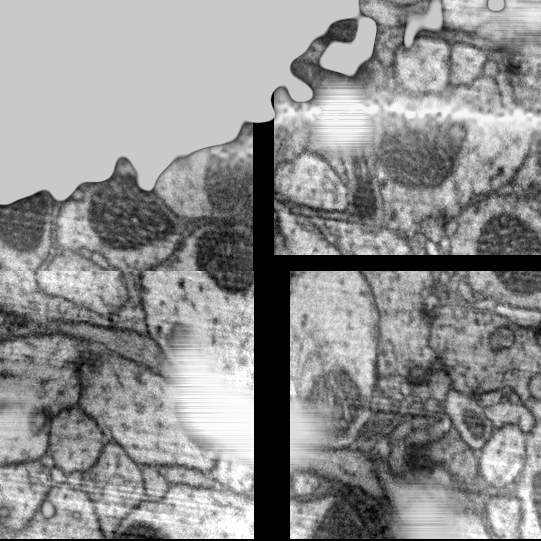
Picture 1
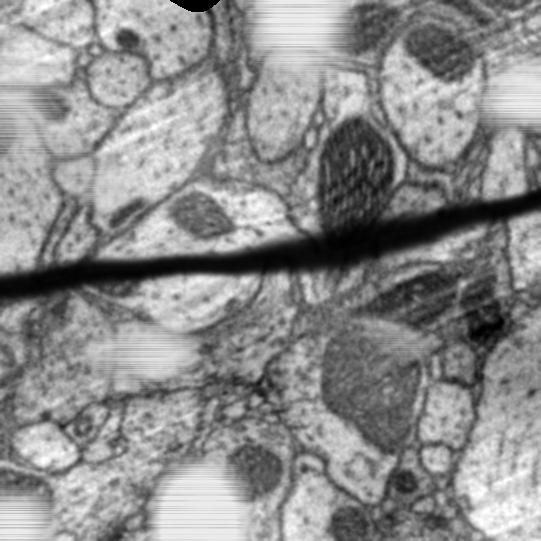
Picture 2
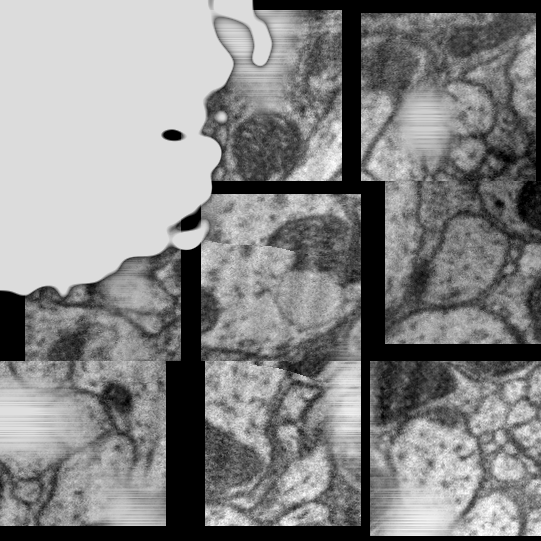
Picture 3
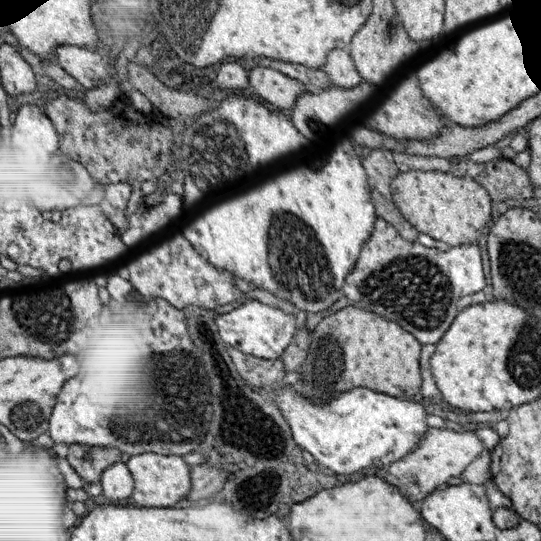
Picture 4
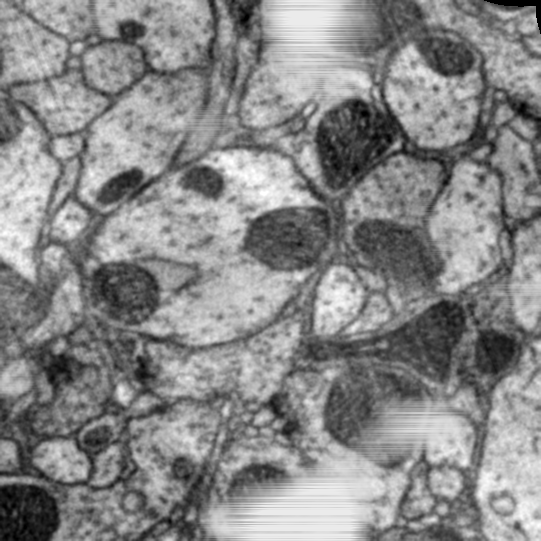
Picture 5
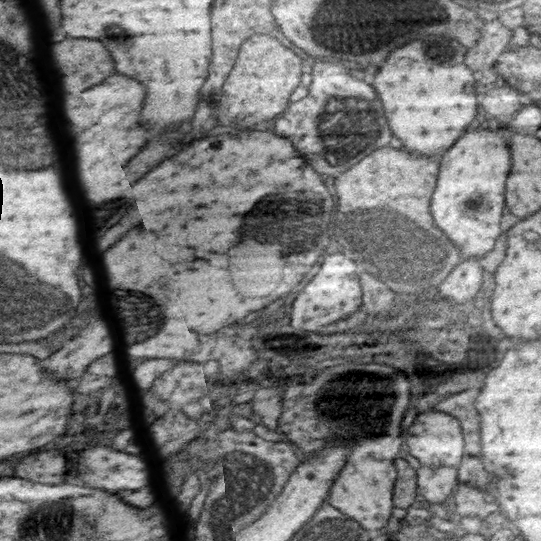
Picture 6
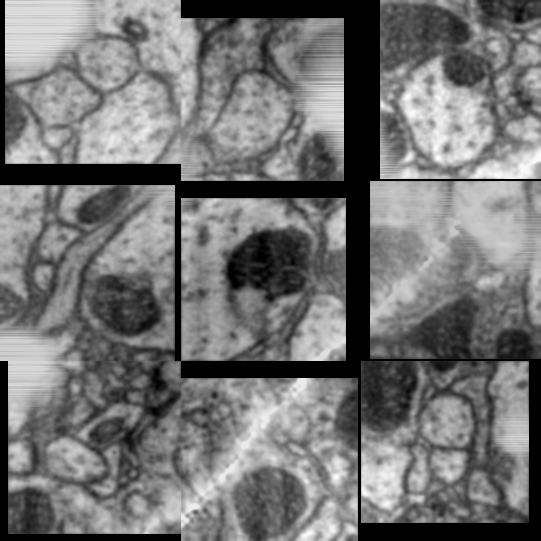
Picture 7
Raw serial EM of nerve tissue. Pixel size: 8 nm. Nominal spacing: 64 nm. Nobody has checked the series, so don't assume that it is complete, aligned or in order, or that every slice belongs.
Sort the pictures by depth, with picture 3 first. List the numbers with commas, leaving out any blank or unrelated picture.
3, 6, 7, 1, 5, 4, 2

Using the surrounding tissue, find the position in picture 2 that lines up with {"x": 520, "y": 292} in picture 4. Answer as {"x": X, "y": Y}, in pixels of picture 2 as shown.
{"x": 382, "y": 43}

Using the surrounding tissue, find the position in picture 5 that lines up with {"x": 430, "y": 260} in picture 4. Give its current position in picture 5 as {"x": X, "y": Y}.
{"x": 325, "y": 112}

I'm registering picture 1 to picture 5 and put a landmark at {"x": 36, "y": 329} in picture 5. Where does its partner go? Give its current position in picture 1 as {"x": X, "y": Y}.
{"x": 376, "y": 497}

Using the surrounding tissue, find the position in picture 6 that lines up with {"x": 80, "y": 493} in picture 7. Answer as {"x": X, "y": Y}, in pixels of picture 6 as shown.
{"x": 111, "y": 501}

